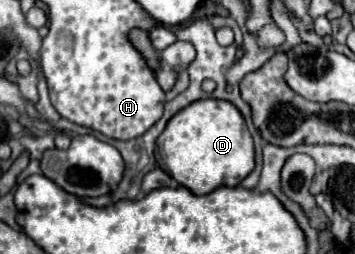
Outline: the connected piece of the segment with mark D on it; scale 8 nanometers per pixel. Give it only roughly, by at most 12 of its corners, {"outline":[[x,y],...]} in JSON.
{"outline":[[220,99],[178,111],[156,161],[194,195],[240,185],[254,143]]}

